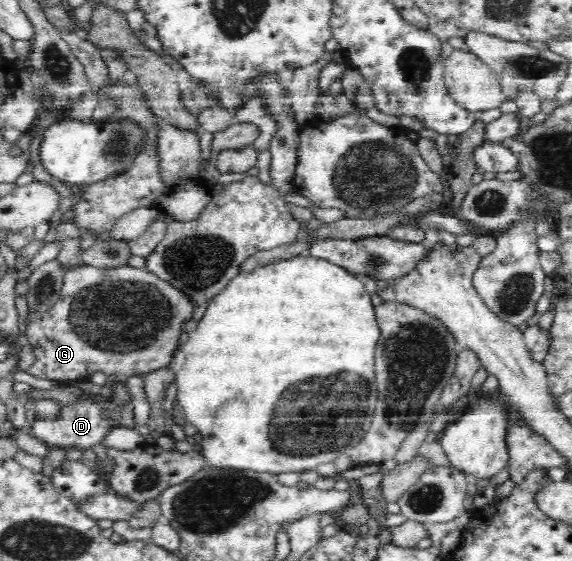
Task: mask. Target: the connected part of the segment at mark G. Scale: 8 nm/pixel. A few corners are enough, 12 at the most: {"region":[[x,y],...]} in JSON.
{"region":[[146,268],[64,272],[26,373],[169,366],[195,301]]}

